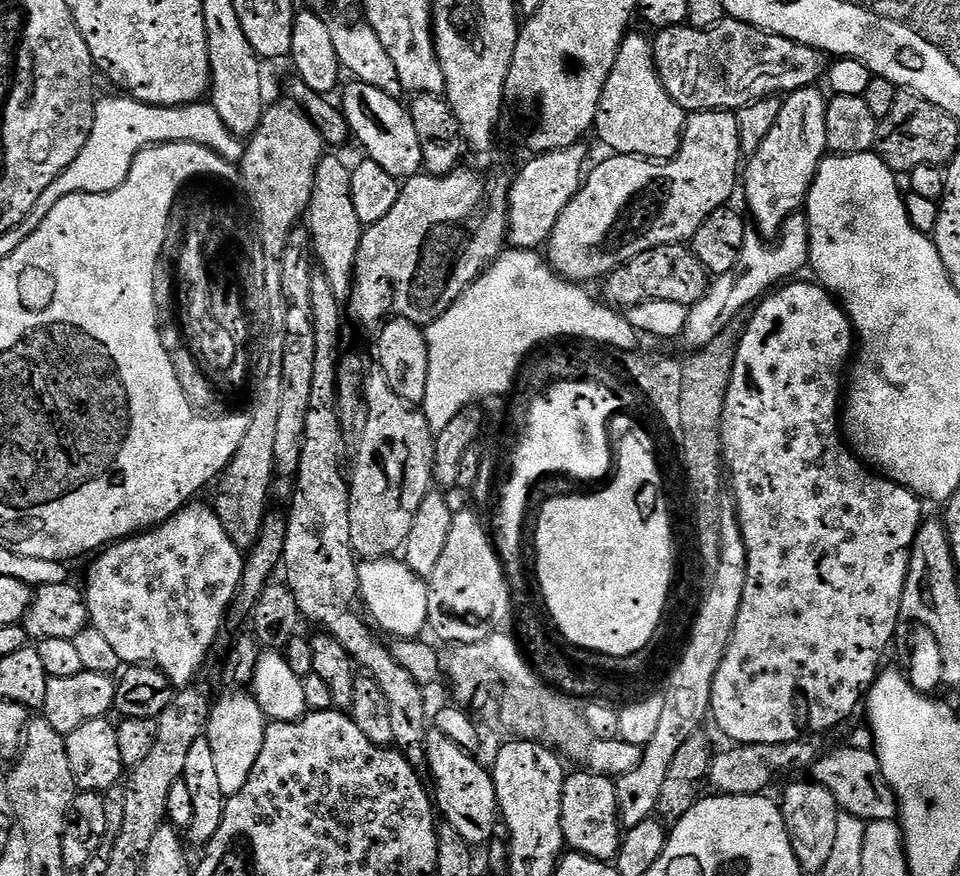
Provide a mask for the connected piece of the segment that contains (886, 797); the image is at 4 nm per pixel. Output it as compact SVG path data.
M836 748L819 757L810 769L811 779L826 786L834 794L834 802L841 812L849 812L865 822L869 820L896 820L898 805L892 787L882 774L875 751L864 748Z

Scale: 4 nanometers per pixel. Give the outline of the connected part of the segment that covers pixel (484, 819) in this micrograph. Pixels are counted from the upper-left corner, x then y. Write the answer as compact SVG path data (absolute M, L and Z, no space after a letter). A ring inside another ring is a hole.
M432 730L428 734L428 763L427 771L432 771L436 779L436 792L434 788L434 803L439 815L467 844L479 846L487 845L493 839L498 826L498 805L496 791L492 781L492 773L476 761L477 757L470 752L464 752L457 744L450 742L441 732ZM488 840L488 841L487 841Z

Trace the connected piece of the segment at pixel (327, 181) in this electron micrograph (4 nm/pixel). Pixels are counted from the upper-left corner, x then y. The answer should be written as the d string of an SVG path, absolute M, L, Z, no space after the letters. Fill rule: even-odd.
M326 154L315 170L315 186L306 213L306 226L312 235L312 251L319 271L326 274L330 290L344 302L352 294L352 275L356 272L358 246L364 225L359 222L350 197L350 168L338 157Z

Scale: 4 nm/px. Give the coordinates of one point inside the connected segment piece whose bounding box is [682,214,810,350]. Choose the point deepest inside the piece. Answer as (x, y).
(763, 265)

